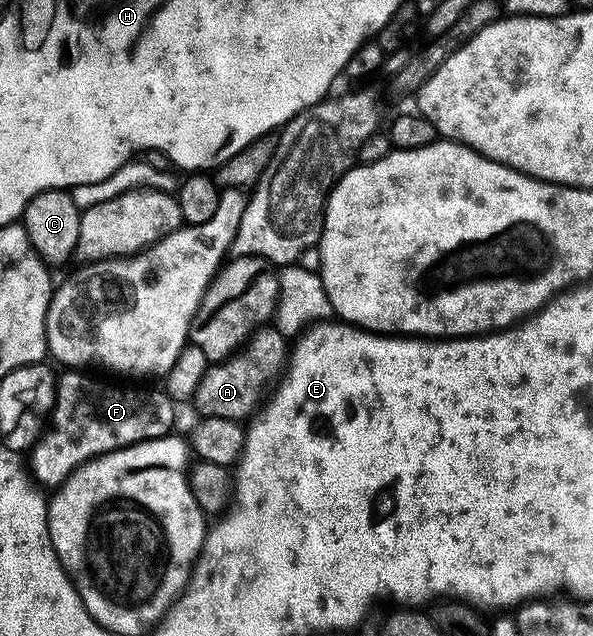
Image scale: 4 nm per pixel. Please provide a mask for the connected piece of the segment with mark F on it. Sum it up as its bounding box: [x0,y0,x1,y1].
[27,369,175,488]

